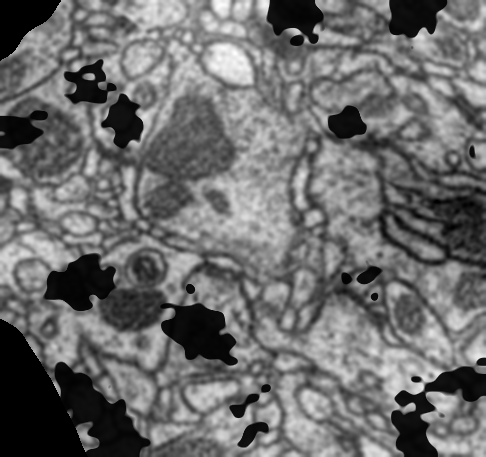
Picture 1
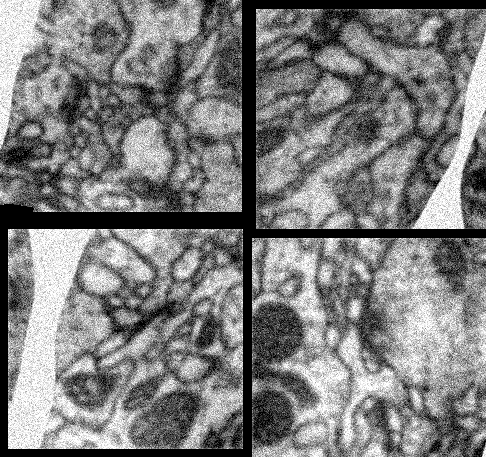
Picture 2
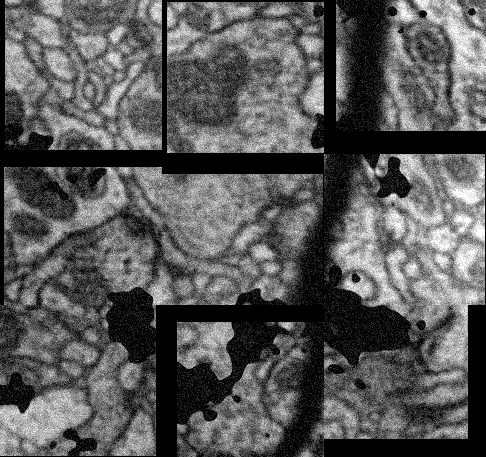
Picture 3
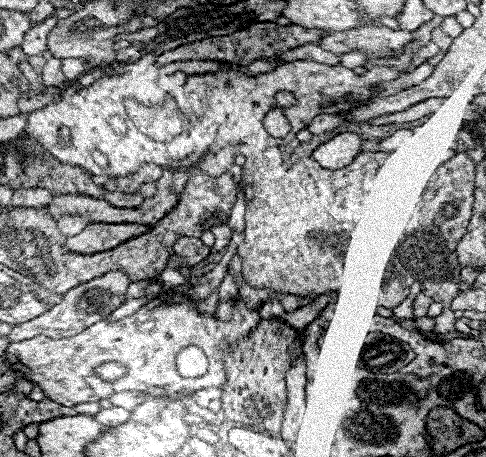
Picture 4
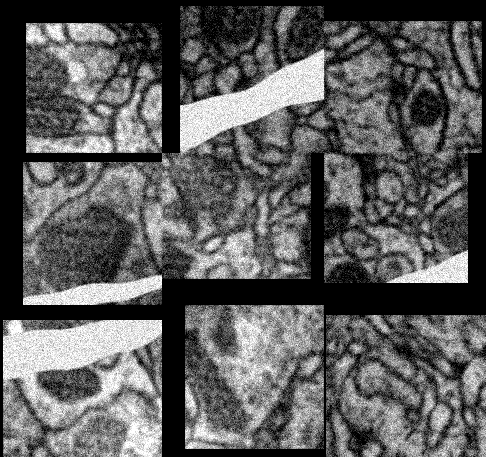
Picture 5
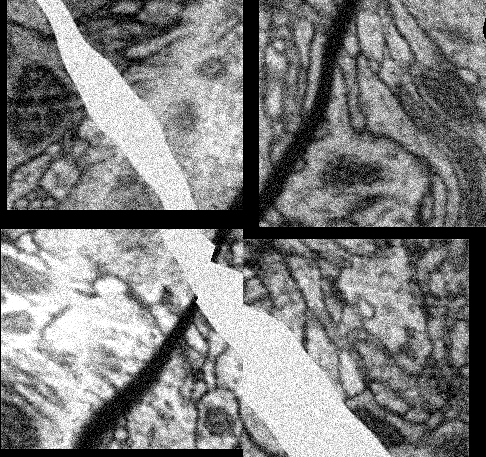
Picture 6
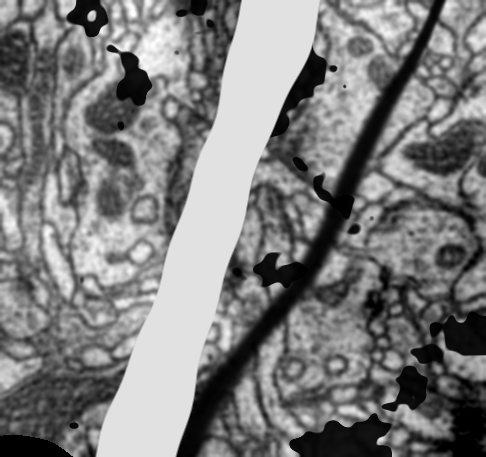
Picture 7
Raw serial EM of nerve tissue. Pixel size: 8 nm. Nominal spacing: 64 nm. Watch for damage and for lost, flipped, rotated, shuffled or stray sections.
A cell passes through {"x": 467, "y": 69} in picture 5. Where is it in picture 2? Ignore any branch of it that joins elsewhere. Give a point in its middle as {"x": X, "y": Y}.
{"x": 333, "y": 91}

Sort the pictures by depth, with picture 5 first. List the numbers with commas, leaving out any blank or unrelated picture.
5, 1, 3, 4, 6, 7, 2

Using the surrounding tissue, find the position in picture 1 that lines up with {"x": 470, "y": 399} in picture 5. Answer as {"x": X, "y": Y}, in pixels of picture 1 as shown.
{"x": 416, "y": 73}

